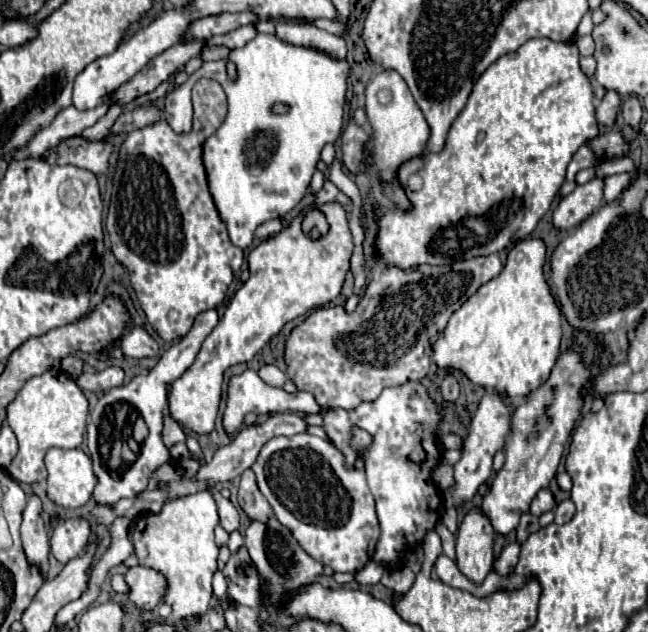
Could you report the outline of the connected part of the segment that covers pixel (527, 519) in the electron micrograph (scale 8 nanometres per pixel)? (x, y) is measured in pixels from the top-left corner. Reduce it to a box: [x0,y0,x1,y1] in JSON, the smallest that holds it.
[516,513,540,545]

